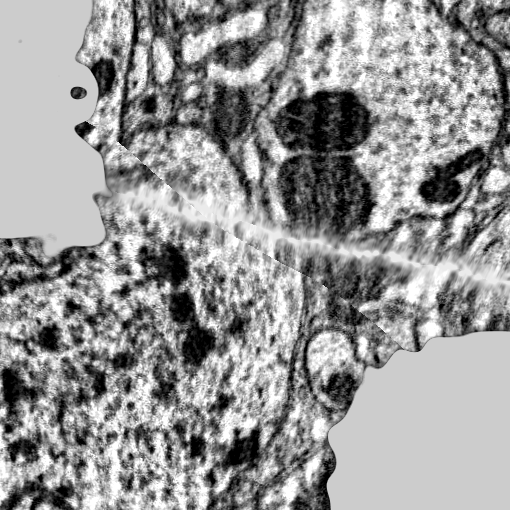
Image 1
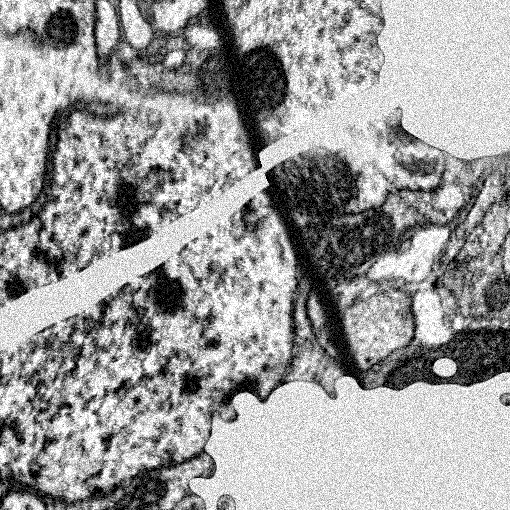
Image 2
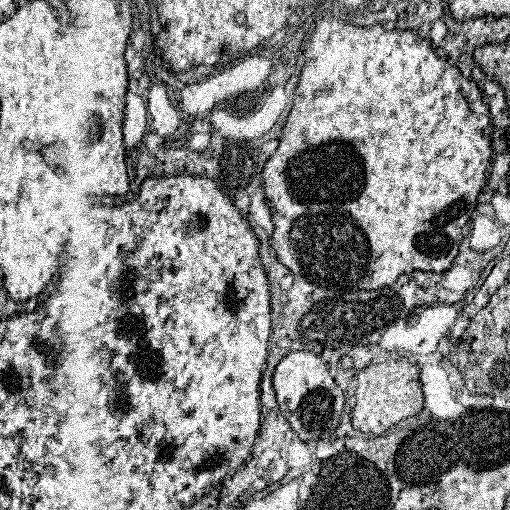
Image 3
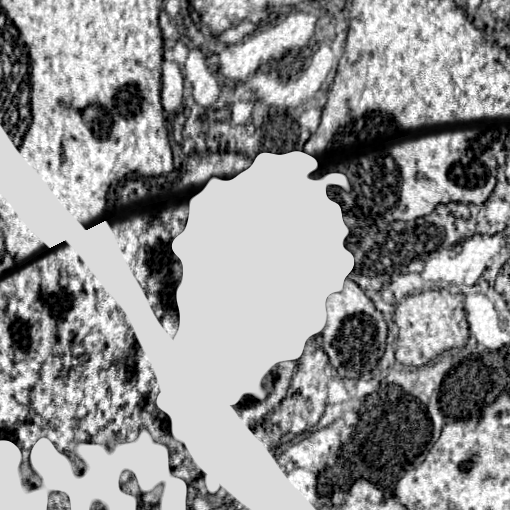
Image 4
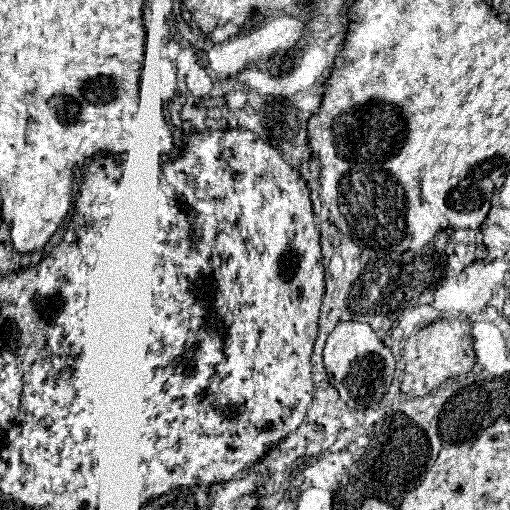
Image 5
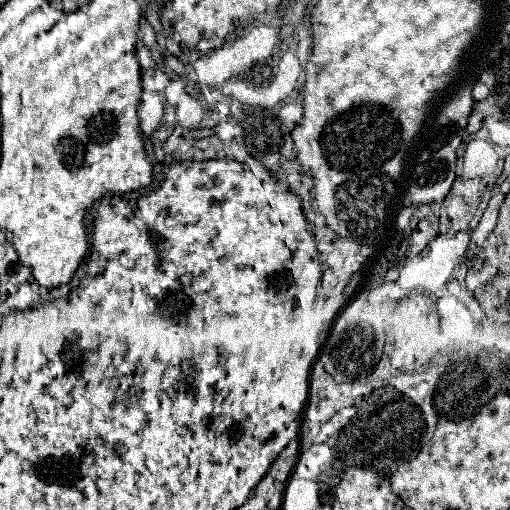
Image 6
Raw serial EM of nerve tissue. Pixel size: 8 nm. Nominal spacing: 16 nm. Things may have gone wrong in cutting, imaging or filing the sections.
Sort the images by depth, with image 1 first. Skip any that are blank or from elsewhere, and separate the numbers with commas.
1, 2, 3, 4, 5, 6

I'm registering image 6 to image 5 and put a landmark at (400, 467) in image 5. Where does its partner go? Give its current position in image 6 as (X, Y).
(388, 439)

